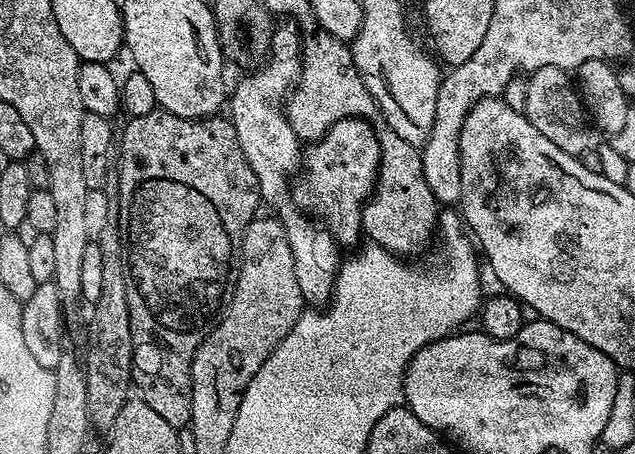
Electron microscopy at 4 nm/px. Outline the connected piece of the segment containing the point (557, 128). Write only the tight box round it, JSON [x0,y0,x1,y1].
[523,66,598,158]

